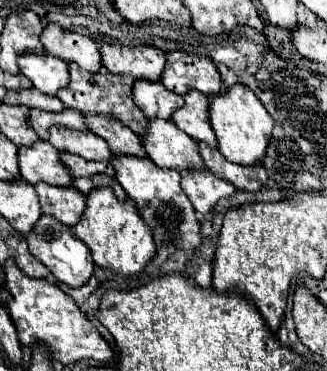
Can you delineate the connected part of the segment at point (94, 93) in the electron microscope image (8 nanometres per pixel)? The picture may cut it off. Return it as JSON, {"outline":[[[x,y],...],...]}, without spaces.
{"outline":[[[77,64],[69,66],[69,74],[71,74],[71,84],[57,92],[57,98],[67,108],[87,112],[87,114],[107,114],[109,118],[121,120],[135,134],[143,134],[147,130],[149,120],[145,118],[145,114],[133,102],[133,84],[135,84],[135,80],[131,76],[109,74],[105,68],[101,68],[101,72],[97,72],[97,74],[91,74],[87,70],[81,70]]]}

